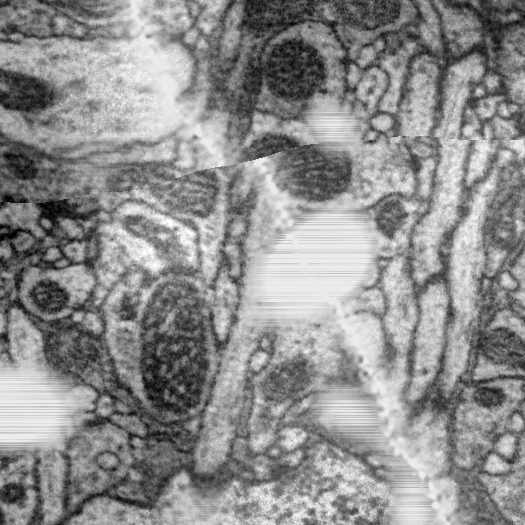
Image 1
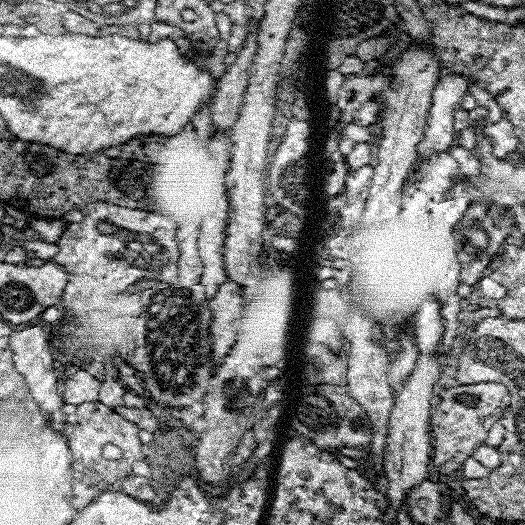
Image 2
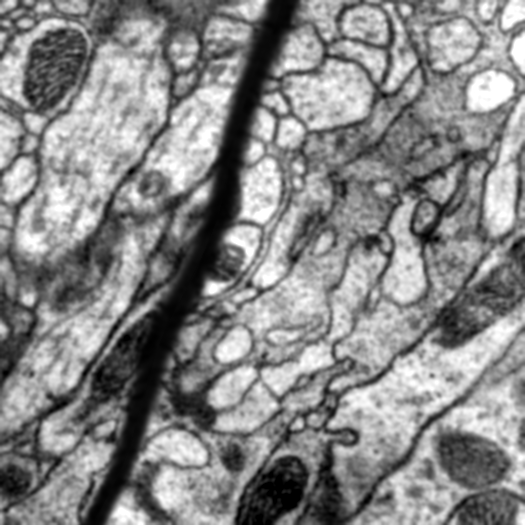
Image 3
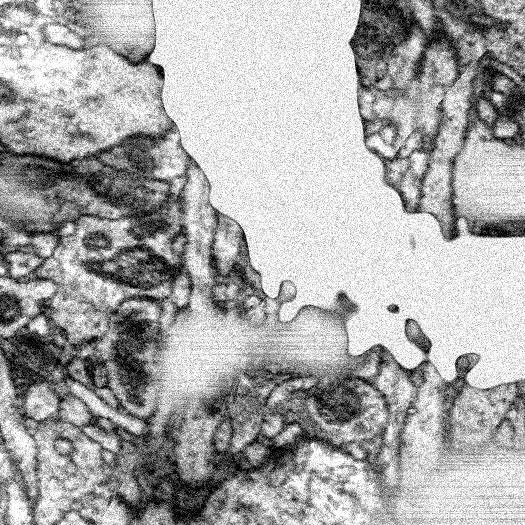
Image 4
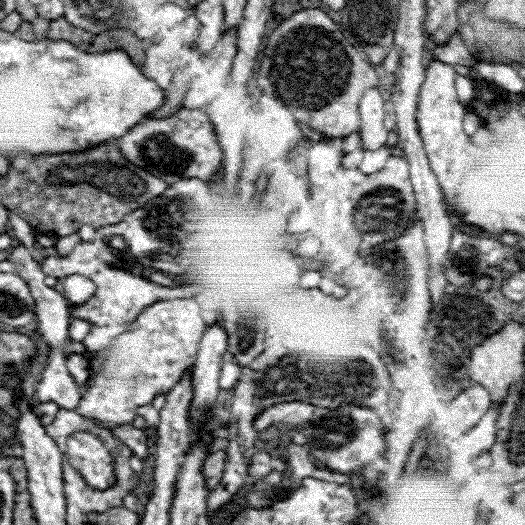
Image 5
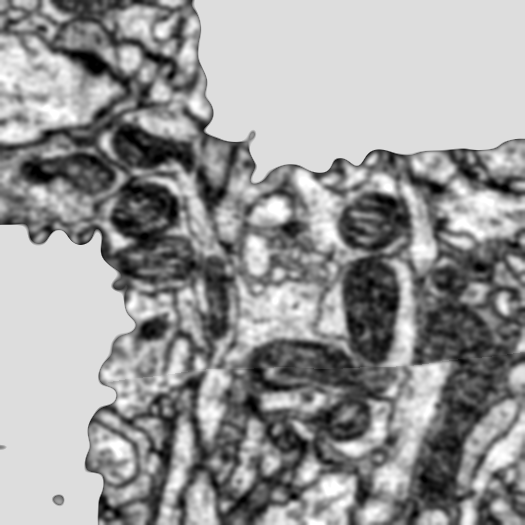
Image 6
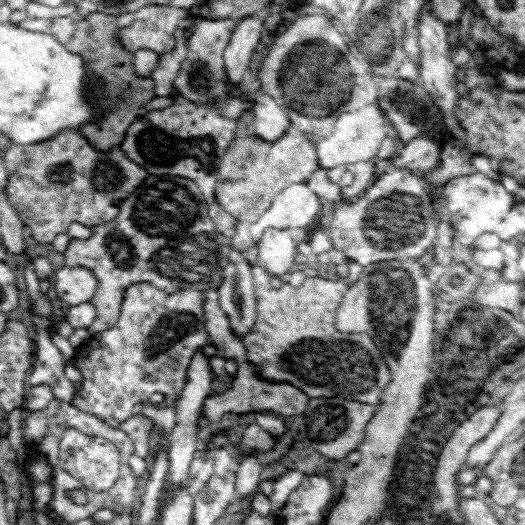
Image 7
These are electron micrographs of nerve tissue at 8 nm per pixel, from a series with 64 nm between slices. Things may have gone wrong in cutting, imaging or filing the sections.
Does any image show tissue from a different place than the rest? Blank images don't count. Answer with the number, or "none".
3

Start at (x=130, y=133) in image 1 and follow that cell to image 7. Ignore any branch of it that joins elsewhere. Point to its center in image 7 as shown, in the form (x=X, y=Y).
(x=21, y=83)

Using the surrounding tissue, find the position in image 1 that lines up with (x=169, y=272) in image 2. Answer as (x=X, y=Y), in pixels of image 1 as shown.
(x=196, y=274)

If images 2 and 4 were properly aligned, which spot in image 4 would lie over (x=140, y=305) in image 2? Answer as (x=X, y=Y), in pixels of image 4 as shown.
(x=103, y=322)

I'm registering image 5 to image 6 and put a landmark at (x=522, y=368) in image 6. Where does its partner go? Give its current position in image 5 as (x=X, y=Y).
(x=494, y=360)

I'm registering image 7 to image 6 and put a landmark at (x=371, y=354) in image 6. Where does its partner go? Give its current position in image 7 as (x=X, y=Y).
(x=392, y=352)

